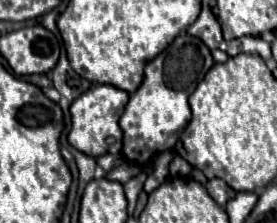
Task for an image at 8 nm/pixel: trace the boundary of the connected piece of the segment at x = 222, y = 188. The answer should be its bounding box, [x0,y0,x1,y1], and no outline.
[206,178,236,206]

